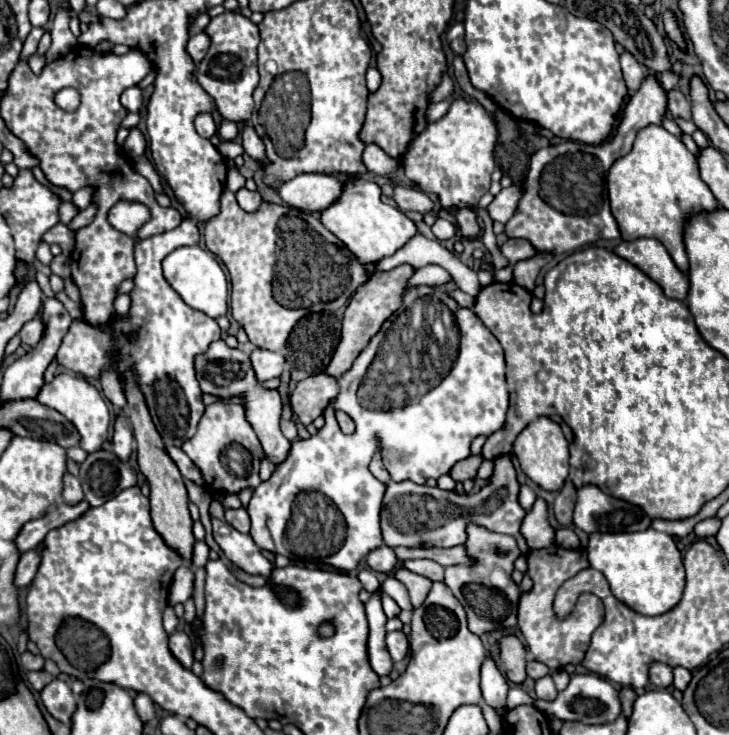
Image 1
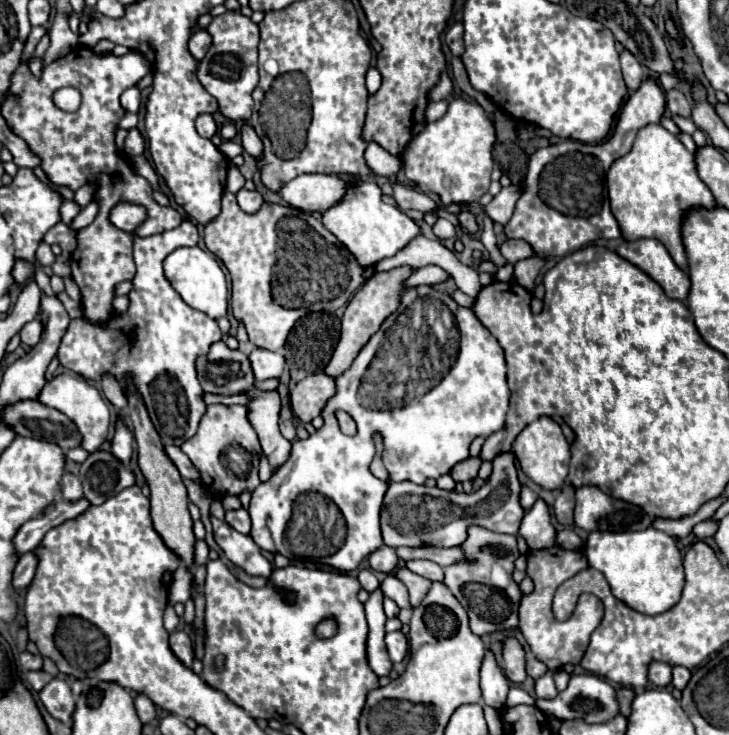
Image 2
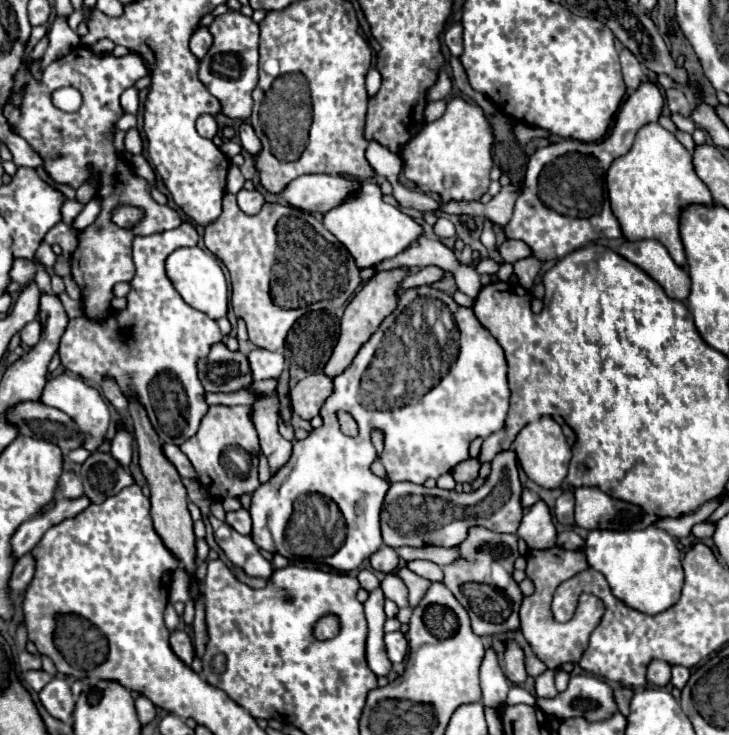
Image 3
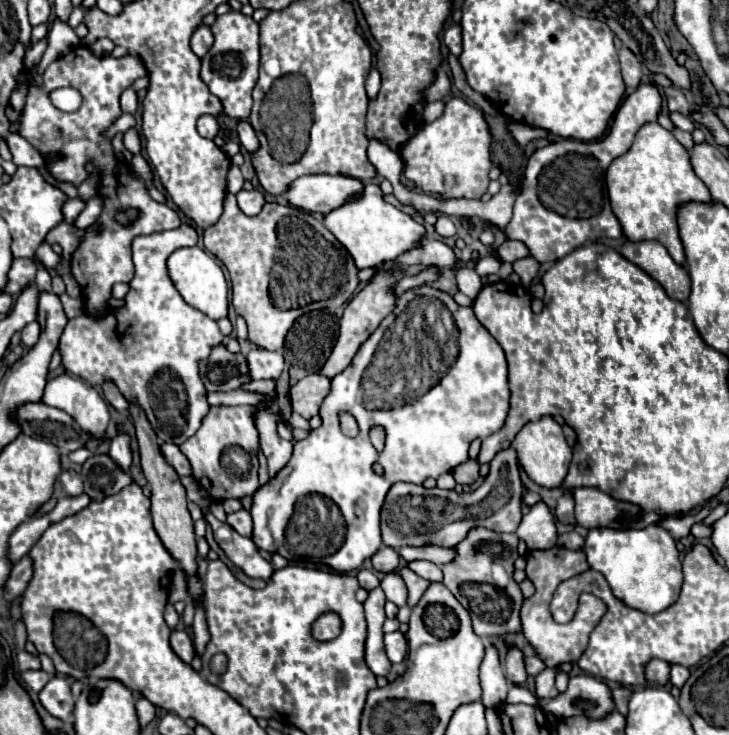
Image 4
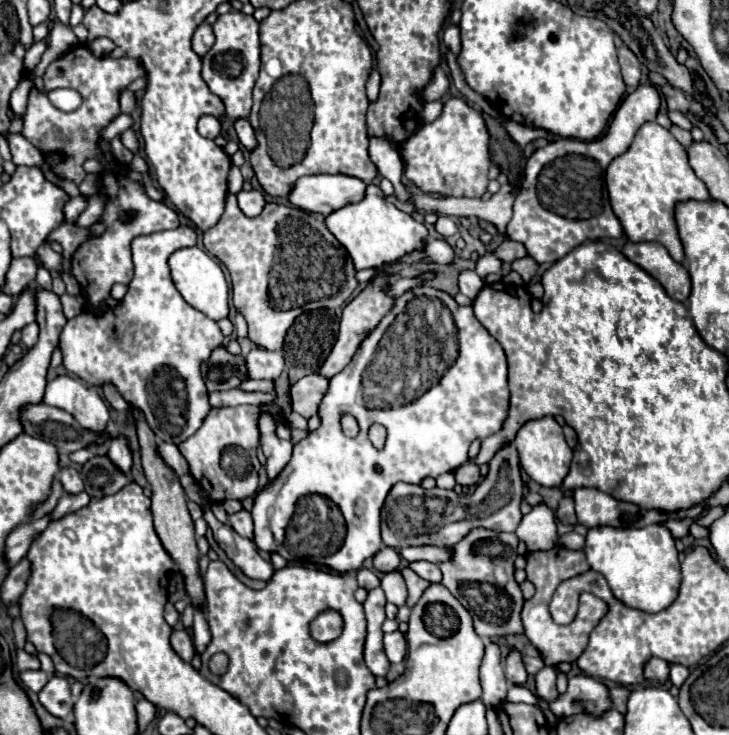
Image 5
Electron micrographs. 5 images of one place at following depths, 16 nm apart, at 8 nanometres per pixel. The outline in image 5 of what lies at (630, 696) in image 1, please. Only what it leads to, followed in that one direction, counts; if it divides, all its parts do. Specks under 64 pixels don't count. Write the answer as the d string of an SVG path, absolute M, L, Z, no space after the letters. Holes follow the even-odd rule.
M612 686L612 688L610 688L612 704L614 704L614 708L616 708L620 714L624 714L628 696L630 696L630 688L626 688L626 686Z

